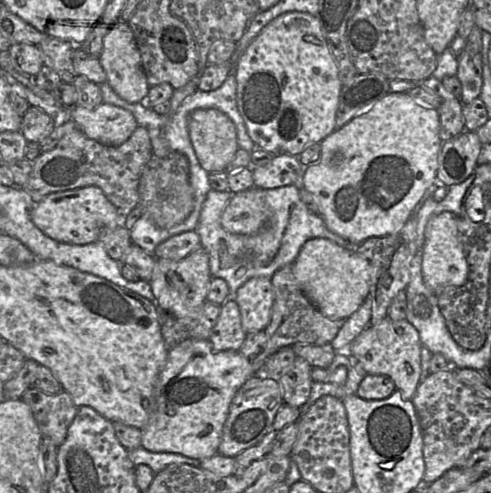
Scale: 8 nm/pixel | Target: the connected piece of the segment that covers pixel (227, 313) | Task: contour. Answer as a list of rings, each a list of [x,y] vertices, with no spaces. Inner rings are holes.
[[[233,297],[221,306],[215,326],[209,337],[214,350],[239,351],[244,343],[246,332],[241,324],[239,307]]]

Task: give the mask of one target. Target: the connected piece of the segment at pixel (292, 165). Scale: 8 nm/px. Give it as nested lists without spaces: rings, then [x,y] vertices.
[[[287,153],[274,154],[270,162],[251,166],[254,187],[262,189],[273,189],[290,184],[297,185],[299,190],[303,176],[304,166],[298,156]]]

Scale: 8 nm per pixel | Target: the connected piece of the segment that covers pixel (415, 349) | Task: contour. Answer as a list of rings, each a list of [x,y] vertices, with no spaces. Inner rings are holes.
[[[386,317],[377,324],[367,325],[348,346],[348,353],[353,360],[357,360],[362,365],[367,374],[390,377],[395,384],[396,391],[399,391],[404,399],[412,400],[421,382],[422,346],[417,329],[407,319],[393,321]]]

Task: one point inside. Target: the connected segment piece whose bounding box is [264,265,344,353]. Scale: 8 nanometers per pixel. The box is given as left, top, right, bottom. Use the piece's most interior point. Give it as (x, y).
(294, 319)

